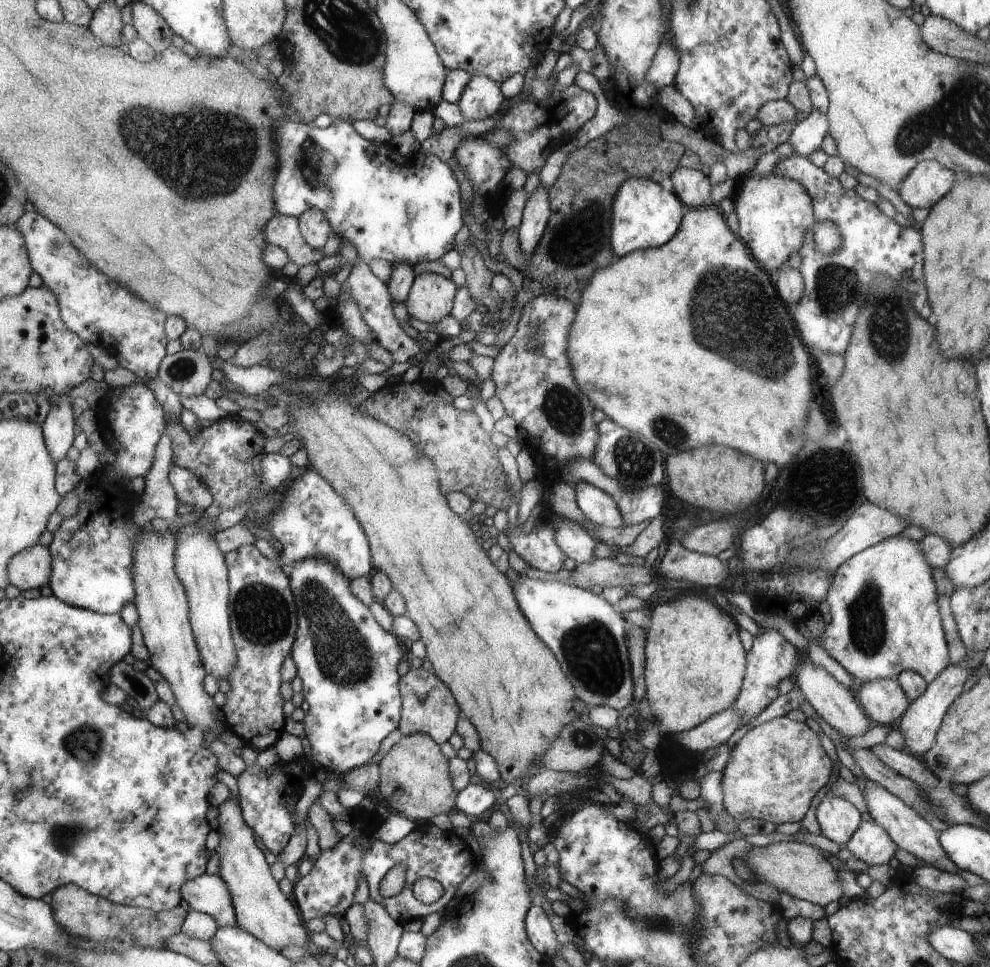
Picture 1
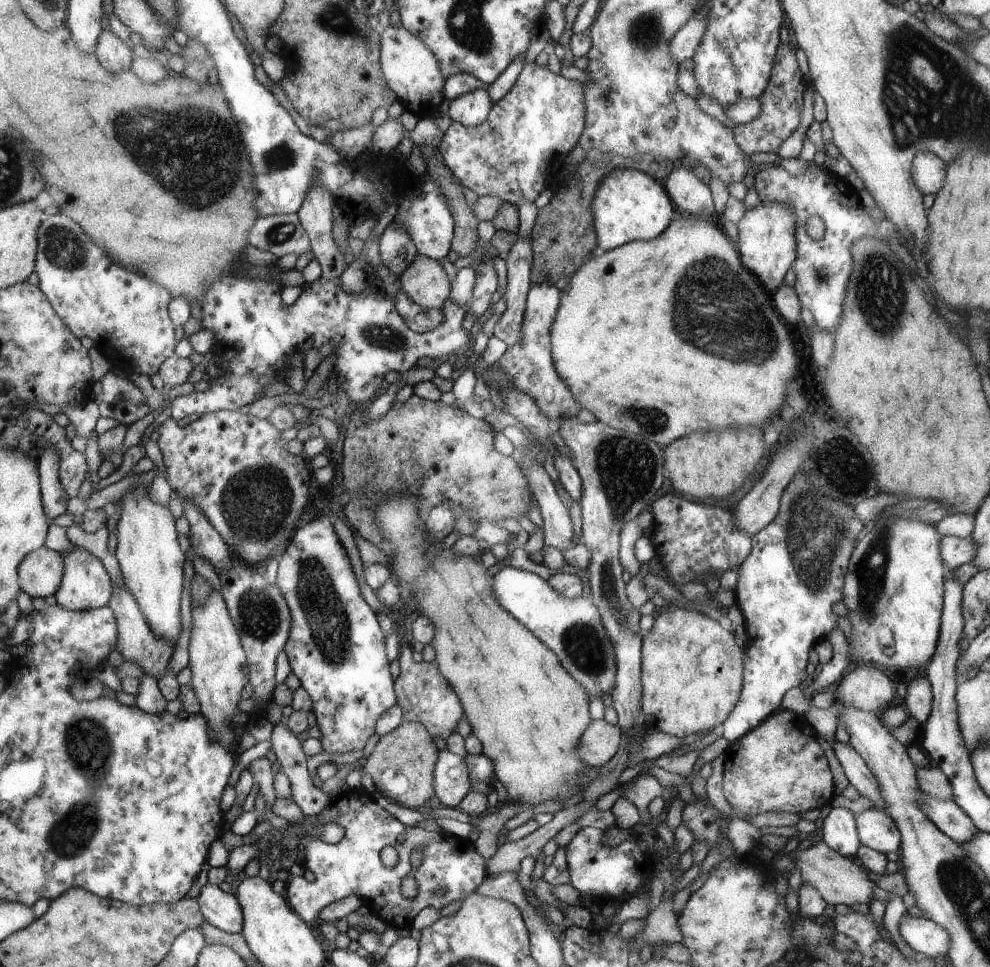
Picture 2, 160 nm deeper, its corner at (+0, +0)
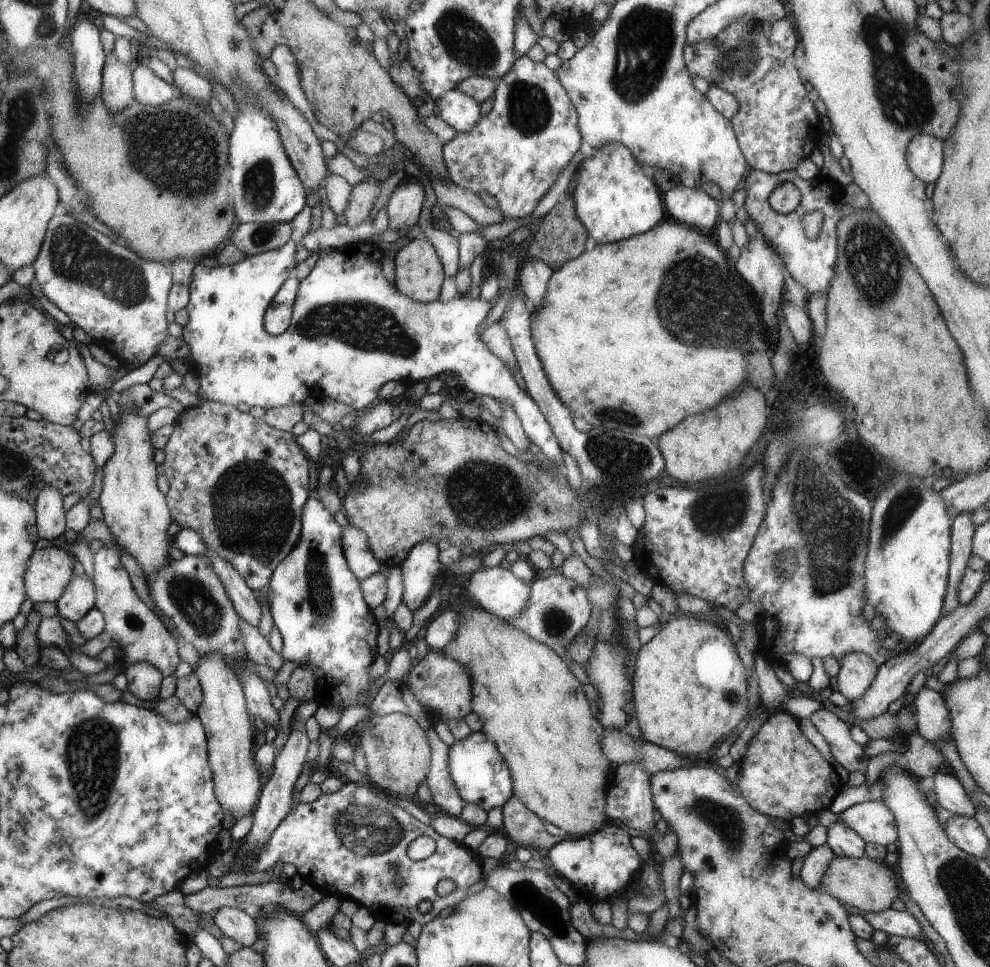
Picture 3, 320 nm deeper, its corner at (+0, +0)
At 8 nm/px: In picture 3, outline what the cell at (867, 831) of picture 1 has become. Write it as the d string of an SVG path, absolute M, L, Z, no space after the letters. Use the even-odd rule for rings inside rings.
M864 801L838 814L824 810L818 814L819 823L829 828L842 822L859 834L866 843L888 846L897 843L898 833L892 811L882 801Z

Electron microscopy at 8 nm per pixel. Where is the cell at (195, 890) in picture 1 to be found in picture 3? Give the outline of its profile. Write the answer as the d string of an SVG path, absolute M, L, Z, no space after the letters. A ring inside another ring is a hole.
M222 907L214 912L213 920L226 937L243 947L251 947L261 936L256 918L243 910Z

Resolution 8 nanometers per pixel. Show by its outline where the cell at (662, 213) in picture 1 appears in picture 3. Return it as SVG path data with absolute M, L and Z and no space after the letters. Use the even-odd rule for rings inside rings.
M606 143L595 149L590 157L584 157L573 175L574 189L570 192L575 202L575 213L586 227L588 234L600 244L624 241L642 234L658 225L664 216L664 207L658 188L644 176L632 151L622 143Z

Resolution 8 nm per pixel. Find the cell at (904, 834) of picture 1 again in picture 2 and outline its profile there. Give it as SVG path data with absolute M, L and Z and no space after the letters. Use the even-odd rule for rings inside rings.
M836 738L831 742L831 747L836 753L836 758L840 761L849 783L857 788L860 795L870 798L875 809L886 812L878 781L858 751L850 743L842 743Z

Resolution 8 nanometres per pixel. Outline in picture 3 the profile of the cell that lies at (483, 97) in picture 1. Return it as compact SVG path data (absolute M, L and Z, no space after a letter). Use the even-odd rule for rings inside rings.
M453 88L441 94L435 101L438 117L460 133L469 133L483 116L482 106L471 95Z

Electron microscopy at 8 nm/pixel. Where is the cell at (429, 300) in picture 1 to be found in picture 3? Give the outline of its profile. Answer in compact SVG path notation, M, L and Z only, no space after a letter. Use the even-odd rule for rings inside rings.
M424 237L409 240L395 251L396 288L410 298L429 303L439 298L444 269L434 245Z

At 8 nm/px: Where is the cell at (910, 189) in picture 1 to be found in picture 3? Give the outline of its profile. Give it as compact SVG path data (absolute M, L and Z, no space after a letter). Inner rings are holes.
M920 133L907 144L905 159L922 182L935 182L943 167L942 142L931 134Z

